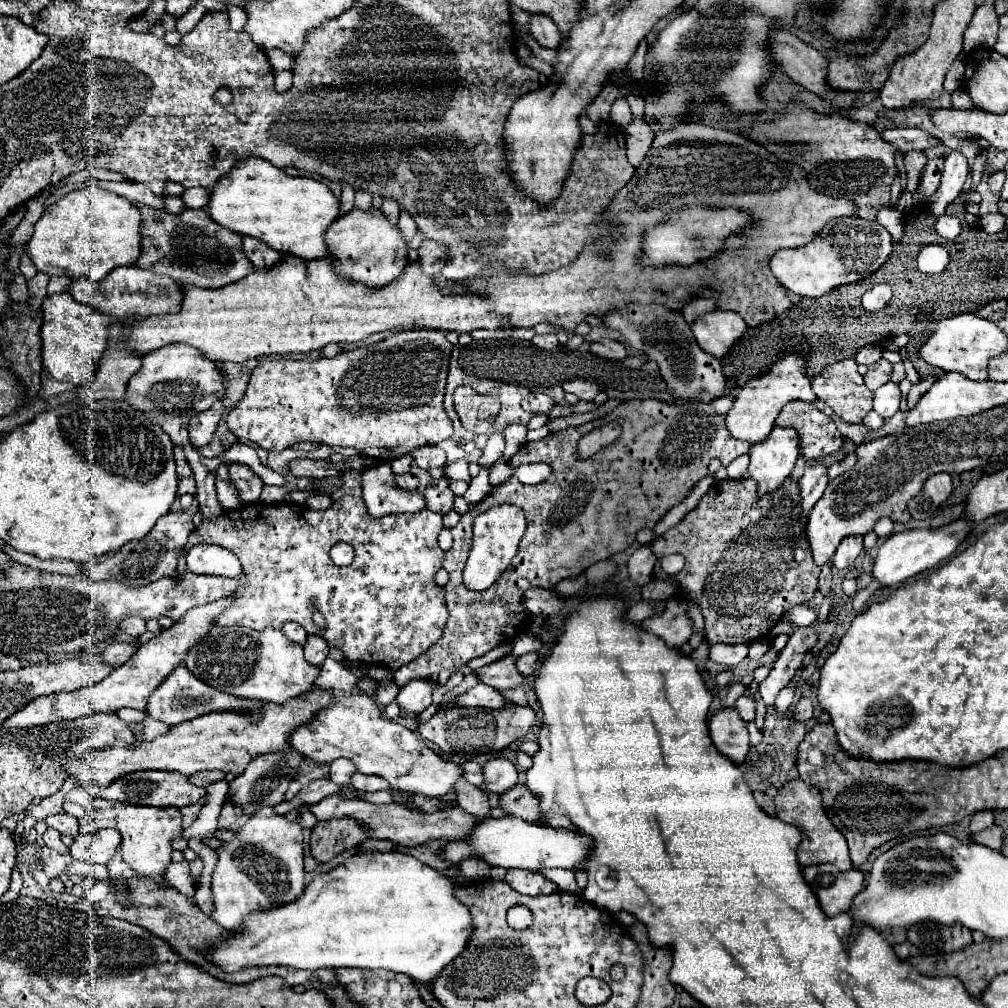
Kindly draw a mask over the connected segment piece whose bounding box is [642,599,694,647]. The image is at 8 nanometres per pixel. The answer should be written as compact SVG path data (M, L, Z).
M670 599L668 609L652 619L646 619L642 627L666 641L668 647L682 647L694 633L694 625L688 617L688 603L682 599Z

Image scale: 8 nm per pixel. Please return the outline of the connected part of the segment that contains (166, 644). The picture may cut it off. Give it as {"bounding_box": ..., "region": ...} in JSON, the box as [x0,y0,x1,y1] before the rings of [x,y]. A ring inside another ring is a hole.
{"bounding_box":[2,599,234,729],"region":[[[220,599],[218,603],[190,609],[188,615],[184,619],[180,619],[178,623],[174,623],[170,629],[166,629],[160,635],[152,637],[150,641],[142,643],[130,661],[116,667],[100,683],[94,683],[90,687],[70,691],[70,693],[52,693],[52,695],[42,695],[38,699],[32,699],[22,709],[18,709],[14,715],[10,715],[10,719],[6,719],[2,723],[2,727],[32,729],[38,725],[54,723],[54,721],[86,717],[92,711],[116,711],[122,707],[146,709],[146,699],[148,699],[150,691],[154,691],[154,687],[158,687],[158,683],[162,683],[162,679],[166,679],[166,675],[170,671],[174,671],[174,667],[178,667],[180,661],[184,661],[186,651],[190,651],[190,645],[198,643],[198,639],[202,639],[202,635],[206,635],[206,631],[212,629],[214,615],[218,615],[218,611],[224,611],[226,607],[230,607],[232,601],[234,599]]]}

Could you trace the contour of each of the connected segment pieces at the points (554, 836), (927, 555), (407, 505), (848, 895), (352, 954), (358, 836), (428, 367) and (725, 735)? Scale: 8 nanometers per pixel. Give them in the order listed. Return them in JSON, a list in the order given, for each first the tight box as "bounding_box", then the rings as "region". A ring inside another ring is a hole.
[{"bounding_box":[442,817,590,889],"region":[[[500,817],[500,819],[482,819],[476,823],[474,831],[466,839],[448,841],[442,849],[442,859],[458,865],[464,859],[478,857],[490,867],[504,867],[504,869],[526,869],[526,871],[540,871],[544,867],[562,867],[570,869],[576,875],[576,883],[580,889],[586,887],[586,873],[578,871],[576,865],[586,859],[590,853],[590,839],[576,831],[566,829],[552,829],[540,823],[526,823],[514,817]]]},{"bounding_box":[872,517,974,585],"region":[[[960,517],[948,525],[942,525],[942,527],[908,529],[902,533],[894,533],[880,545],[878,557],[874,561],[872,577],[878,579],[882,585],[896,585],[908,577],[914,577],[914,575],[926,571],[926,569],[934,569],[940,561],[944,561],[958,549],[958,545],[968,537],[972,527],[974,525],[970,523],[970,519]]]},{"bounding_box":[360,463,426,517],"region":[[[388,463],[366,469],[362,473],[360,485],[364,505],[372,517],[390,513],[418,513],[426,505],[418,491],[406,491],[396,485]]]},{"bounding_box":[804,863,864,917],"region":[[[832,863],[804,867],[804,879],[816,893],[828,917],[848,911],[852,899],[864,889],[864,873],[860,869],[842,873]]]},{"bounding_box":[210,851,472,987],"region":[[[364,851],[352,855],[344,865],[338,865],[326,875],[316,875],[298,899],[272,911],[254,911],[246,915],[242,925],[210,949],[210,963],[226,973],[236,973],[246,967],[284,965],[294,969],[388,969],[418,979],[430,987],[438,971],[464,951],[464,943],[472,933],[472,915],[452,895],[454,883],[436,869],[420,863],[402,851]]]},{"bounding_box":[310,819,366,863],"region":[[[330,819],[330,823],[318,823],[312,829],[310,851],[318,863],[326,863],[364,839],[366,831],[362,831],[358,823],[350,823],[350,819]]]},{"bounding_box":[226,329,452,461],"region":[[[410,329],[374,345],[344,351],[334,359],[262,361],[254,367],[244,397],[230,409],[226,425],[238,441],[252,441],[270,453],[308,441],[328,447],[352,447],[372,459],[394,461],[416,447],[438,445],[452,437],[452,421],[442,407],[450,351],[452,345],[446,341],[444,331]]]},{"bounding_box":[708,707,750,763],"region":[[[724,707],[716,715],[712,715],[708,727],[710,737],[722,755],[726,755],[734,763],[742,763],[746,759],[750,749],[748,731],[746,723],[734,707]]]}]

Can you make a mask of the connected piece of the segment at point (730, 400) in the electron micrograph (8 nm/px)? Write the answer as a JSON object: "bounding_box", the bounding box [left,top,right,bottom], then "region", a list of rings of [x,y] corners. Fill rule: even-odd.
{"bounding_box":[712,395,736,413],"region":[[[722,395],[722,397],[718,397],[718,399],[712,401],[712,407],[714,407],[716,413],[728,413],[732,409],[734,401],[736,401],[734,395]]]}

